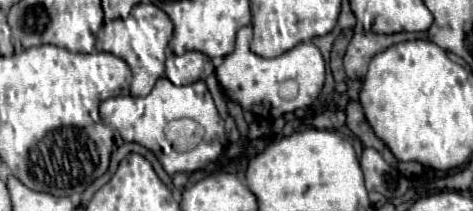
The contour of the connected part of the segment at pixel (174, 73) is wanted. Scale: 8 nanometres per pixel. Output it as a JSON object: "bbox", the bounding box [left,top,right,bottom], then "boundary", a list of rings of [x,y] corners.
{"bbox":[165,52,215,86],"boundary":[[[169,52],[165,66],[167,66],[165,76],[175,86],[187,86],[197,80],[205,80],[215,70],[211,60],[201,52],[185,52],[183,56],[175,56]]]}

